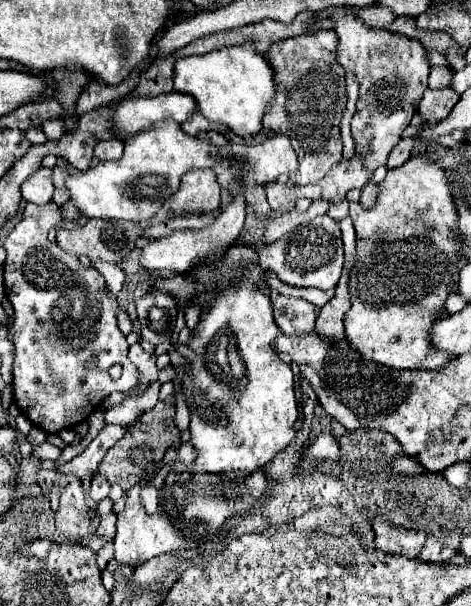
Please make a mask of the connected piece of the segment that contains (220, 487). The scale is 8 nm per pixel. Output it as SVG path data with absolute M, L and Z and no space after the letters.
M264 468L252 474L224 472L190 476L188 472L170 472L168 506L160 506L160 514L150 516L140 502L140 486L134 486L126 492L126 506L116 522L116 560L134 566L178 548L202 548L216 536L228 518L246 512L264 494L268 494L268 476Z

